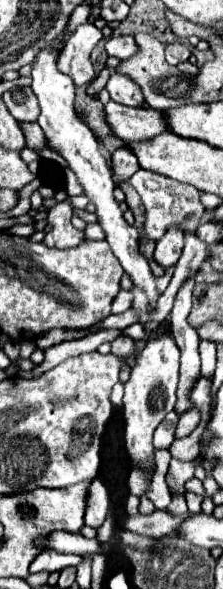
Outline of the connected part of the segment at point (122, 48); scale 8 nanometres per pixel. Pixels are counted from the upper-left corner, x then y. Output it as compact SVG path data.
M112 35L106 45L104 45L106 53L118 59L128 59L138 51L138 45L134 41L132 35Z

